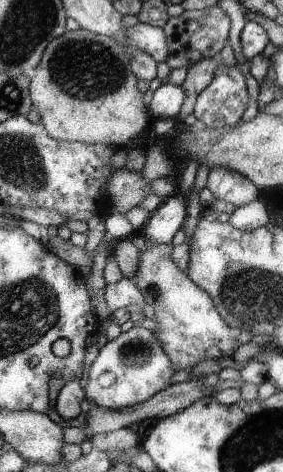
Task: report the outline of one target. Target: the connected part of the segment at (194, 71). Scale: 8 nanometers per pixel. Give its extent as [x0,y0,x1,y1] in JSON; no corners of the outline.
[180,57,220,117]

